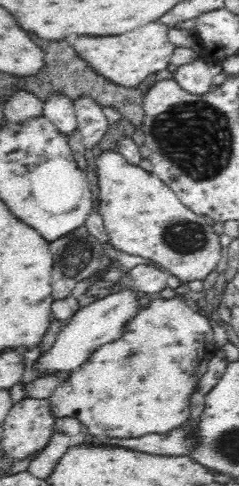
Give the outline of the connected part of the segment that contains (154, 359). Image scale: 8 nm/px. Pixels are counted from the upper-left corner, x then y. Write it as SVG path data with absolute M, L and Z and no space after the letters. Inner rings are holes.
M177 297L155 299L129 325L121 339L97 350L83 366L71 370L70 376L56 386L49 399L53 401L57 417L73 416L87 426L90 435L112 438L165 434L183 426L189 421L189 396L197 390L198 383L219 351L208 317L195 312Z

